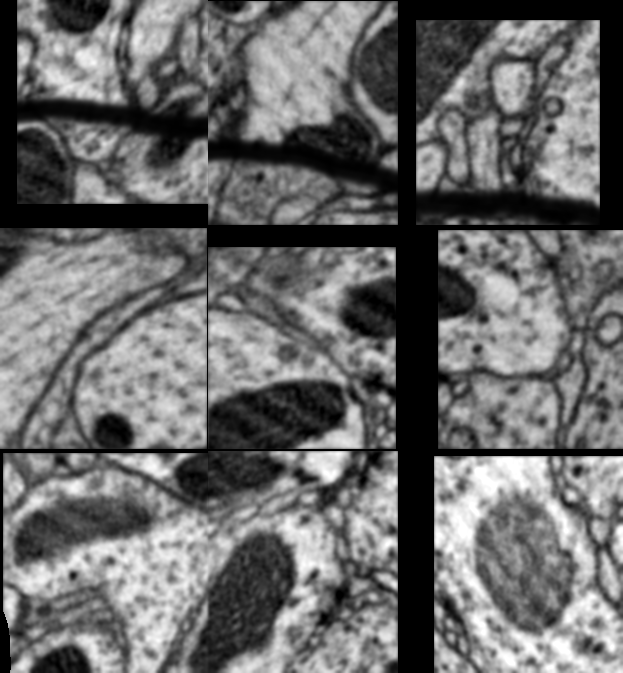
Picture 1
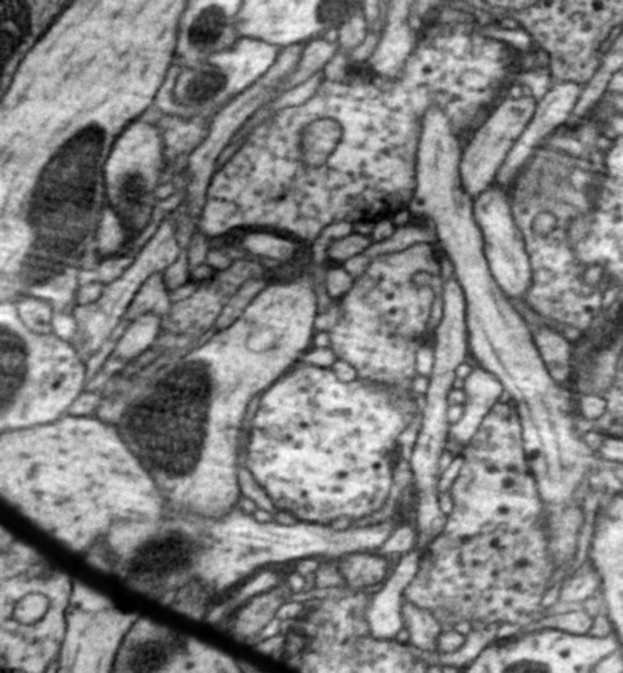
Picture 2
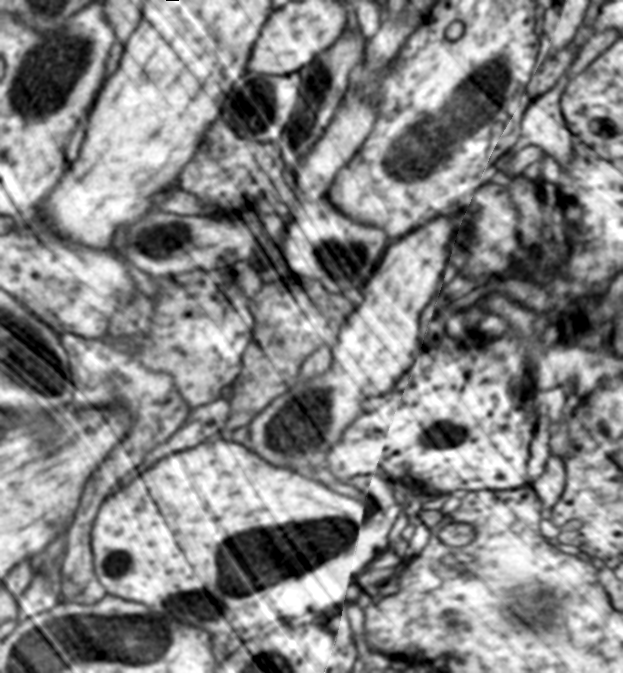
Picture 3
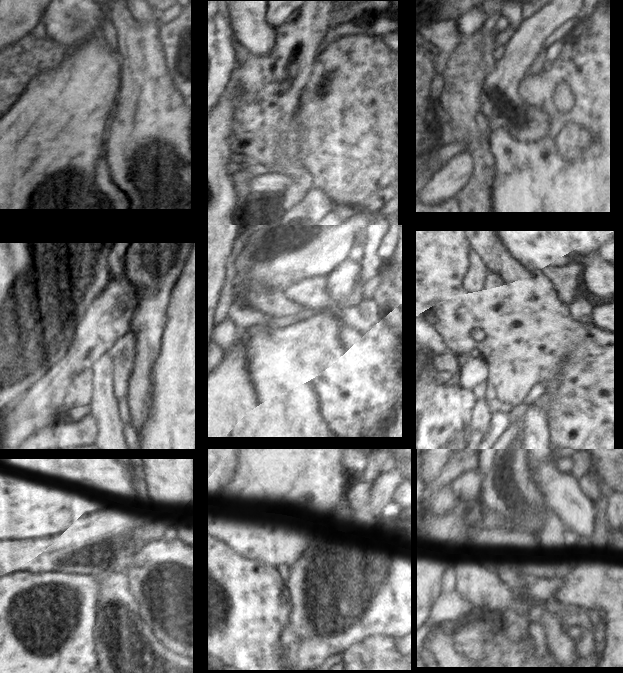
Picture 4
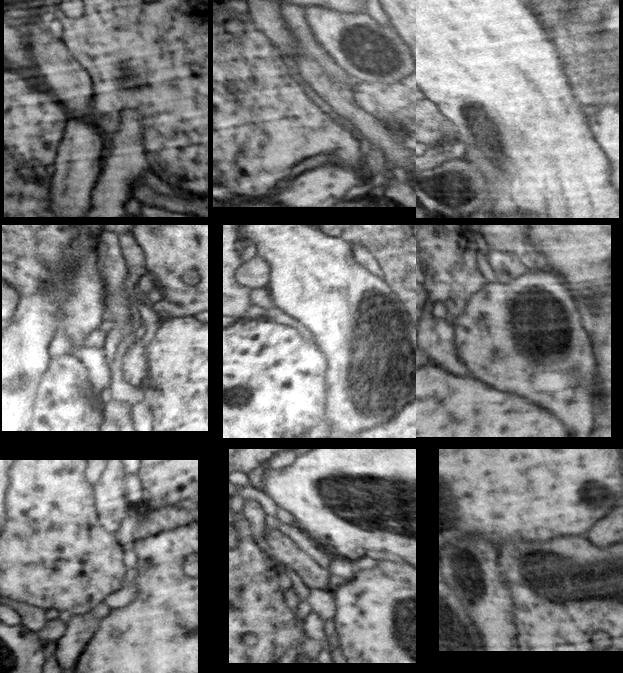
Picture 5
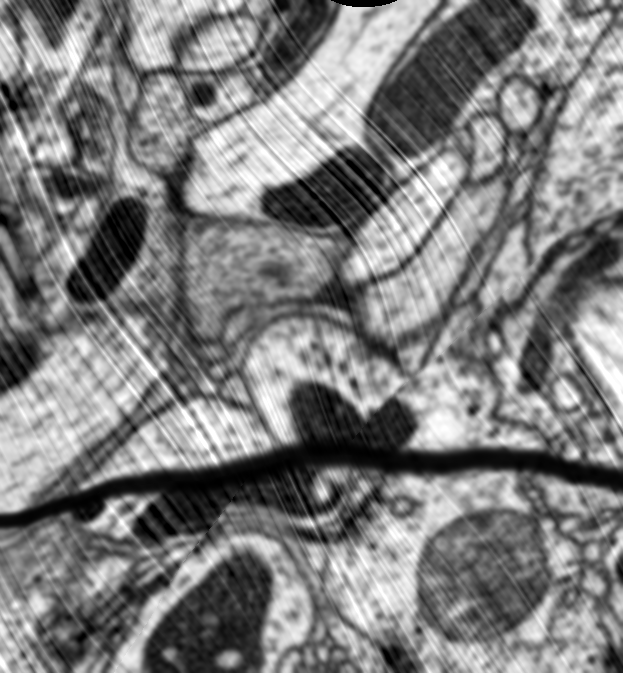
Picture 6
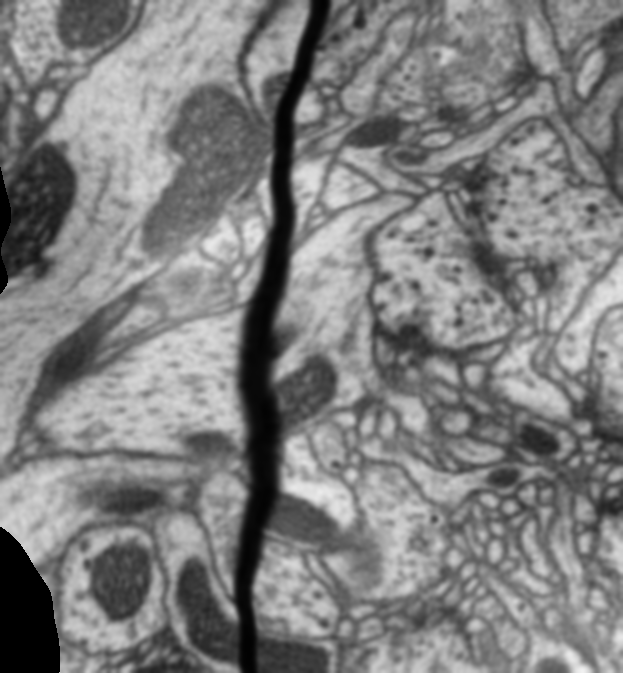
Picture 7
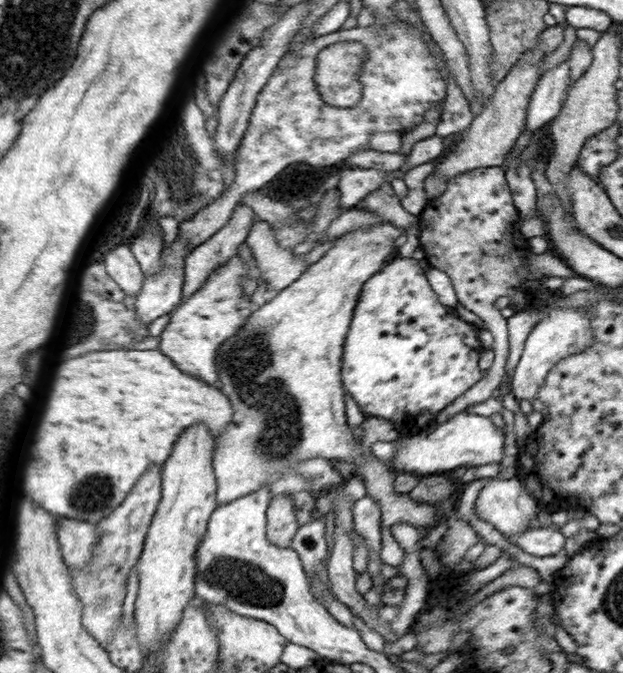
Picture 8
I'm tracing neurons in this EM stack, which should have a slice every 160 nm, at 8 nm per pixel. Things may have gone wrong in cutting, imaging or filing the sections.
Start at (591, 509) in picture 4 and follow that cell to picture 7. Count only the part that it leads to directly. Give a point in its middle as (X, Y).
(512, 378)

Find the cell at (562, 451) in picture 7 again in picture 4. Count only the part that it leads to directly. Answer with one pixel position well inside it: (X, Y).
(509, 484)

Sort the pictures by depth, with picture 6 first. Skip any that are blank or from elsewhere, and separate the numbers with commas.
6, 1, 3, 5, 2, 8, 7, 4

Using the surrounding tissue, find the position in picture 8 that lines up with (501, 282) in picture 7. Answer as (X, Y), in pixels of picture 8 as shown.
(464, 340)

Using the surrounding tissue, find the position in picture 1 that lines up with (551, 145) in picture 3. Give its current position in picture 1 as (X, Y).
(525, 124)

